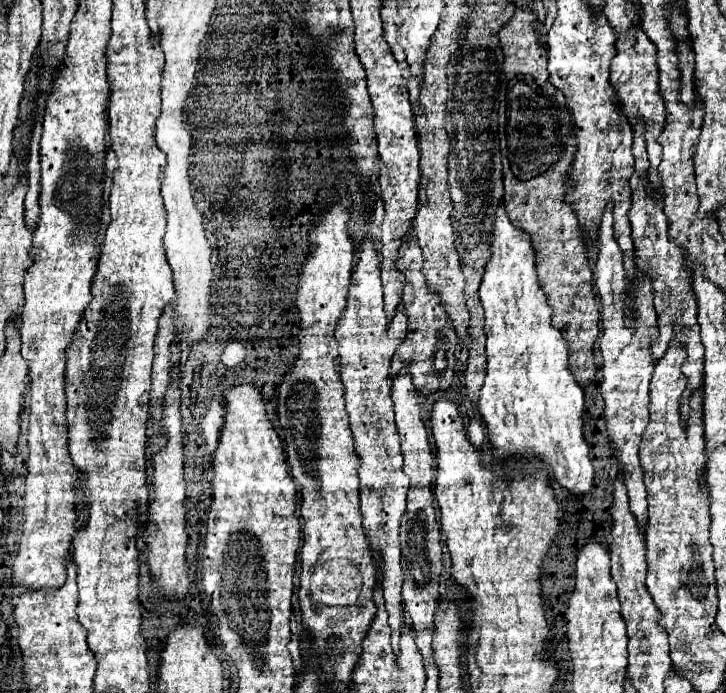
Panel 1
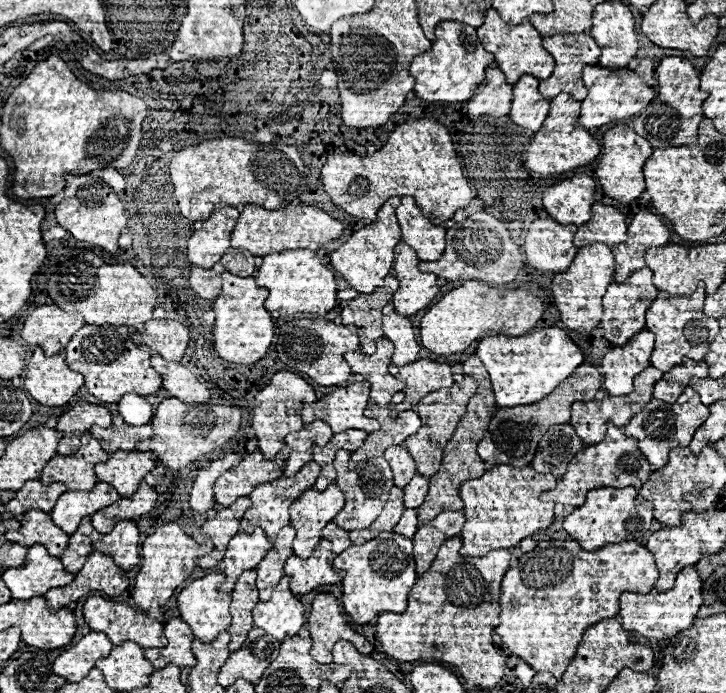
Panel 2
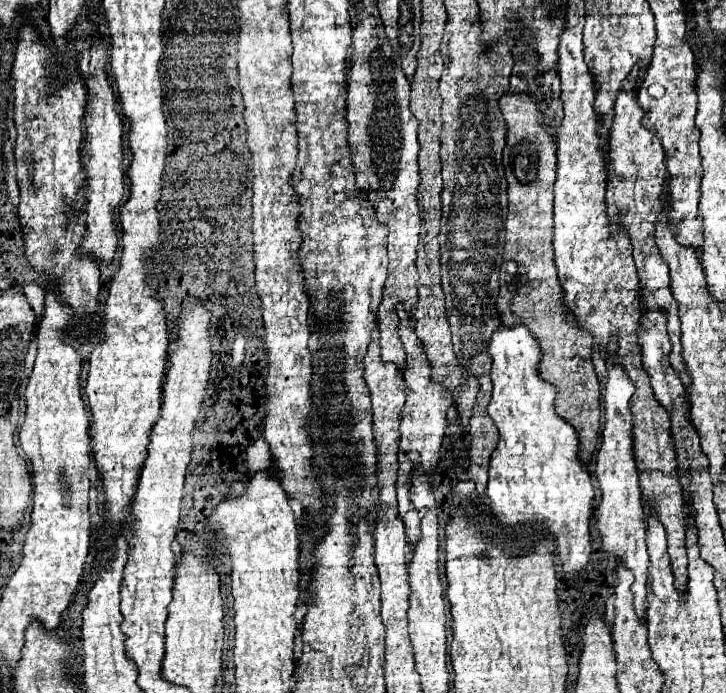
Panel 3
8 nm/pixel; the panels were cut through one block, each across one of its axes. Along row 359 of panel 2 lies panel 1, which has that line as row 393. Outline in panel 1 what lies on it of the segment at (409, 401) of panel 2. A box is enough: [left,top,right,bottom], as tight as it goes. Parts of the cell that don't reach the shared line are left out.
[390,224,458,394]

